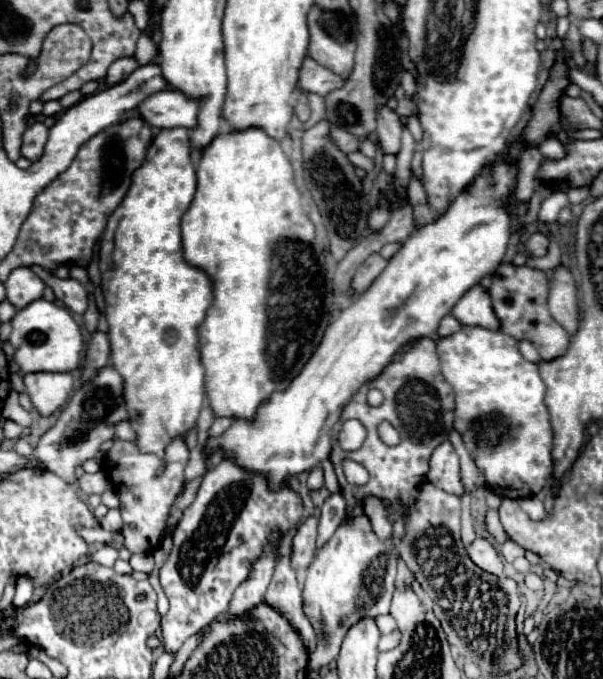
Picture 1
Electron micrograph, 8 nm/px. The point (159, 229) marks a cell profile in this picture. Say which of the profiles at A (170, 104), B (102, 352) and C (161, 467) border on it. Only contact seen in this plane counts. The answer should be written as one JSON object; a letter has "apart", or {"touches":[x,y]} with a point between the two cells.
{"A":{"touches":[175,126]},"B":{"touches":[110,348]},"C":{"touches":[154,452]}}

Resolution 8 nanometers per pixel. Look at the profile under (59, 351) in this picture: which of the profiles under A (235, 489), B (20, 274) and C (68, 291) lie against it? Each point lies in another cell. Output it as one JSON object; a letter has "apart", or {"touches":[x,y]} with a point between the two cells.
{"A":"apart","B":{"touches":[29,303]},"C":{"touches":[66,307]}}

